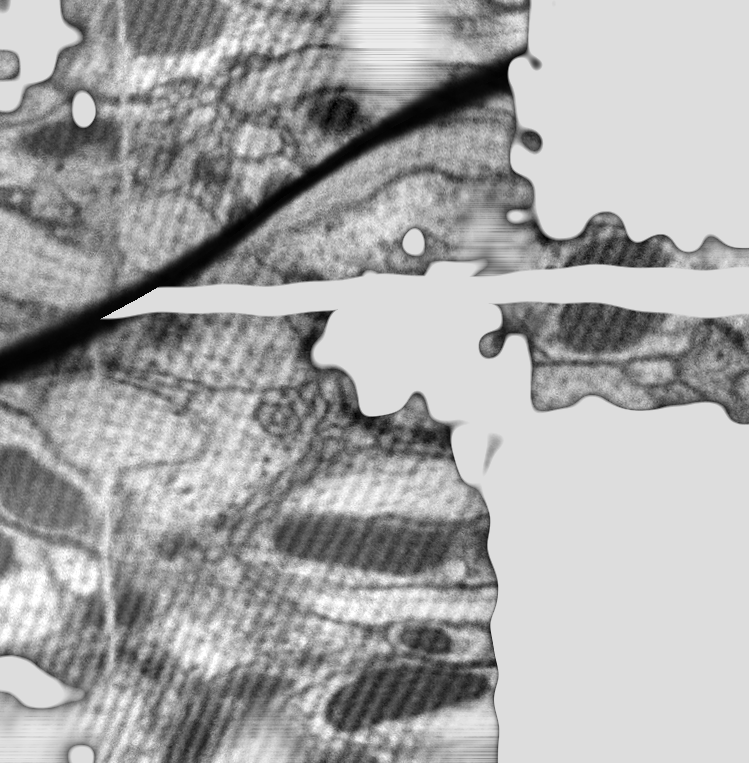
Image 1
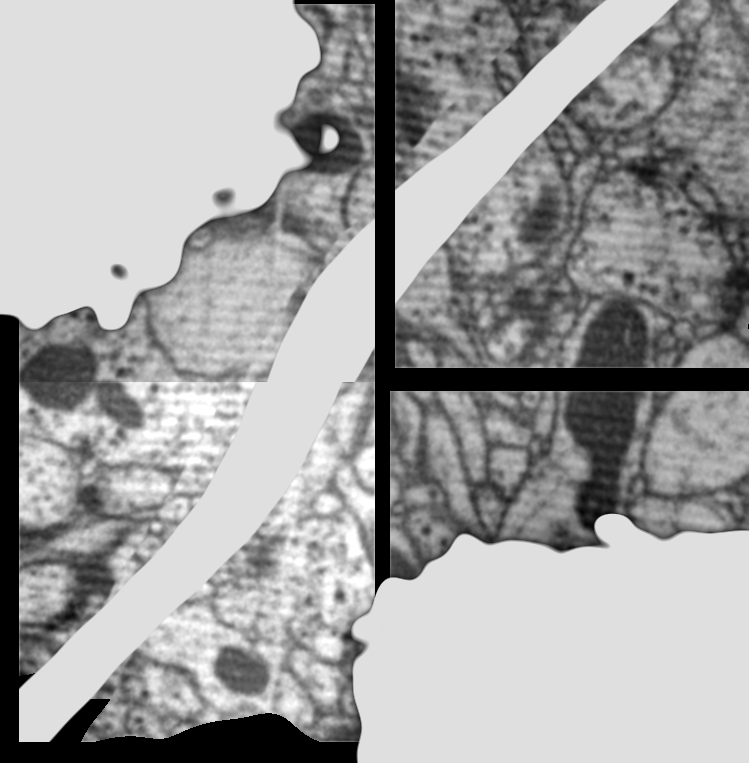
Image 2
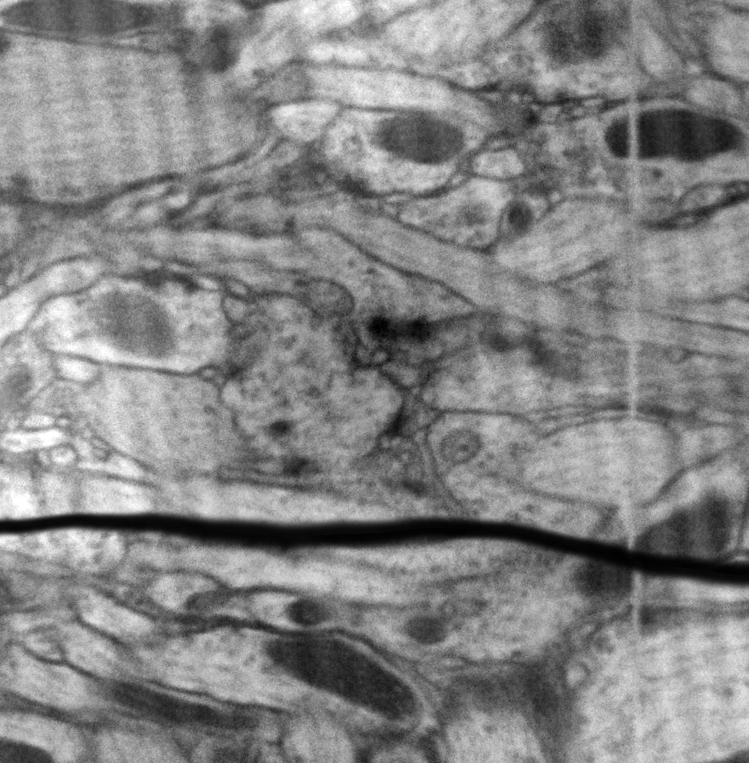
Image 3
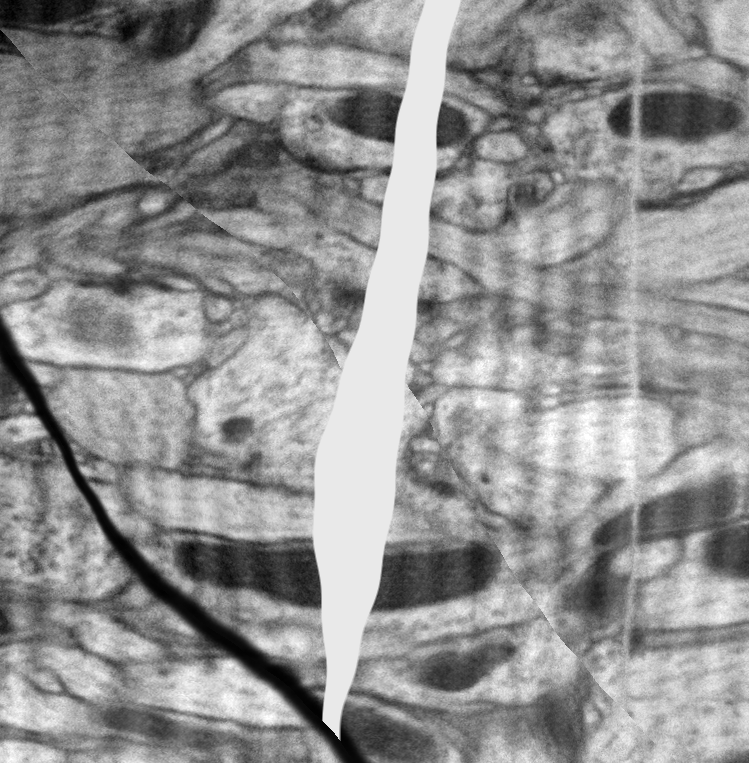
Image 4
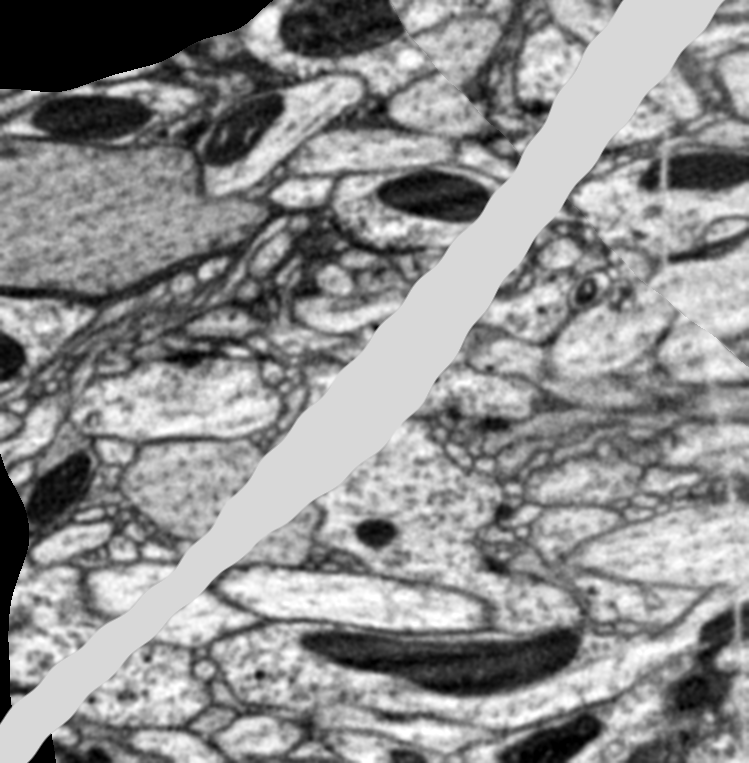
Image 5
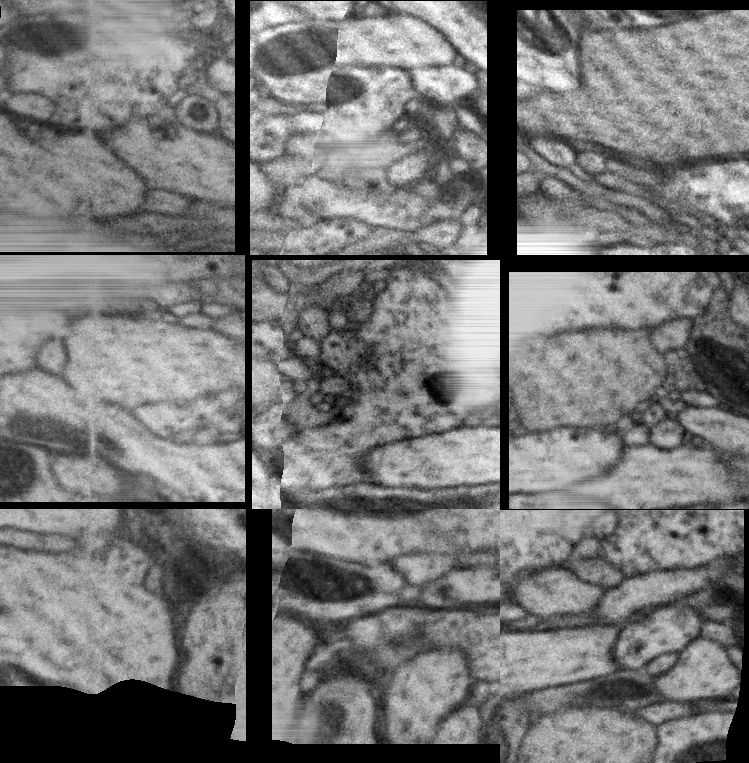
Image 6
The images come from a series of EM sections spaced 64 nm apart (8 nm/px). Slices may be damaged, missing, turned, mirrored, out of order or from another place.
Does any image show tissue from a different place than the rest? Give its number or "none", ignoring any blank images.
2

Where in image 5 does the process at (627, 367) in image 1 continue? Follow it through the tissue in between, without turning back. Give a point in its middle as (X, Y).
(111, 451)

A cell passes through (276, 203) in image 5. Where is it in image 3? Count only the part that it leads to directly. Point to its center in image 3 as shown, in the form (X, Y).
(305, 121)

